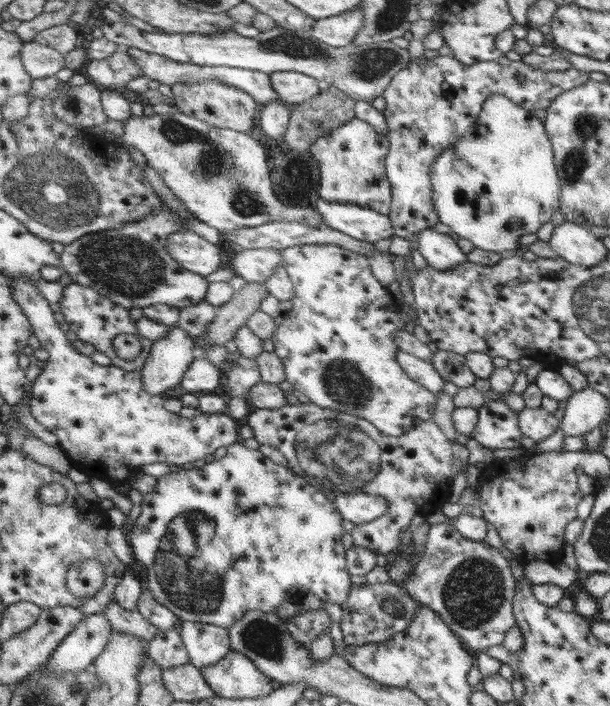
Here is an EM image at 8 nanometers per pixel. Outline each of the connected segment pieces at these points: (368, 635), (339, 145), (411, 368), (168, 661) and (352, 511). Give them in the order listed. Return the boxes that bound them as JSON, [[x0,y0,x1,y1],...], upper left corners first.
[[342,582,421,646],[310,117,393,215],[398,352,446,394],[149,629,191,668],[335,489,390,525]]

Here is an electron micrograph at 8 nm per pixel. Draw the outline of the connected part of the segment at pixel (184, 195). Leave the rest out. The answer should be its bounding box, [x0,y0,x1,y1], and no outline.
[124,112,329,234]

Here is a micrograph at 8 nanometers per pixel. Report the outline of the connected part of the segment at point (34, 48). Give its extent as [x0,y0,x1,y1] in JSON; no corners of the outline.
[23,41,66,80]

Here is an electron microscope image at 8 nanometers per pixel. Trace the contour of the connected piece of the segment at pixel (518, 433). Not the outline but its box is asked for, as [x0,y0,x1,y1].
[473,400,525,450]

